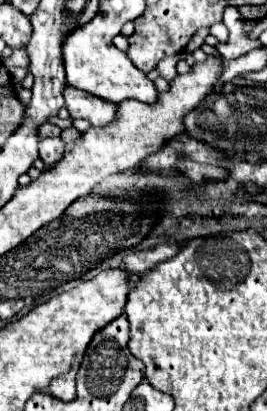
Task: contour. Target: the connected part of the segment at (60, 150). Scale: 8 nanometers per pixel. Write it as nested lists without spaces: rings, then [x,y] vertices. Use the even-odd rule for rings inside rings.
[[[60,136],[56,138],[40,138],[40,158],[46,162],[46,168],[56,164],[64,154],[64,140]]]

